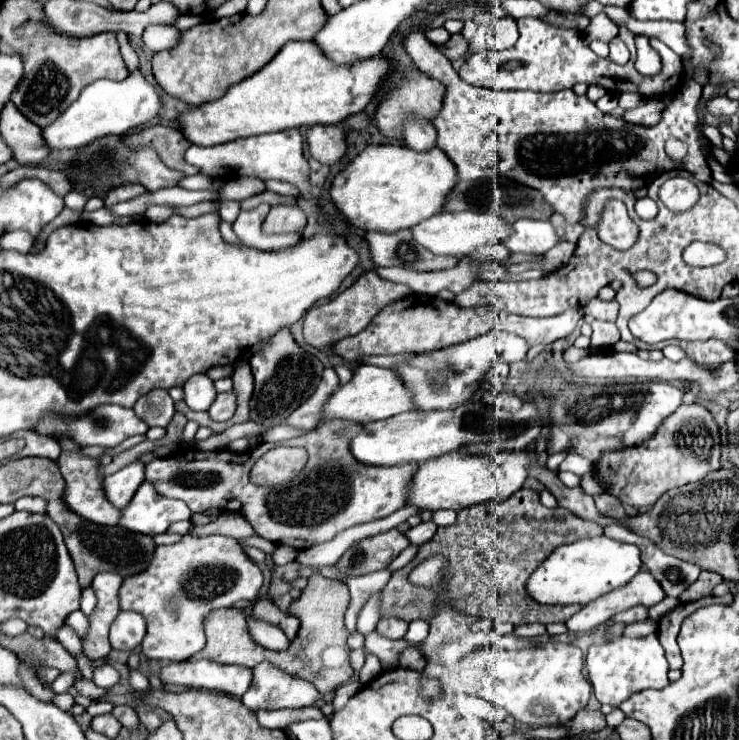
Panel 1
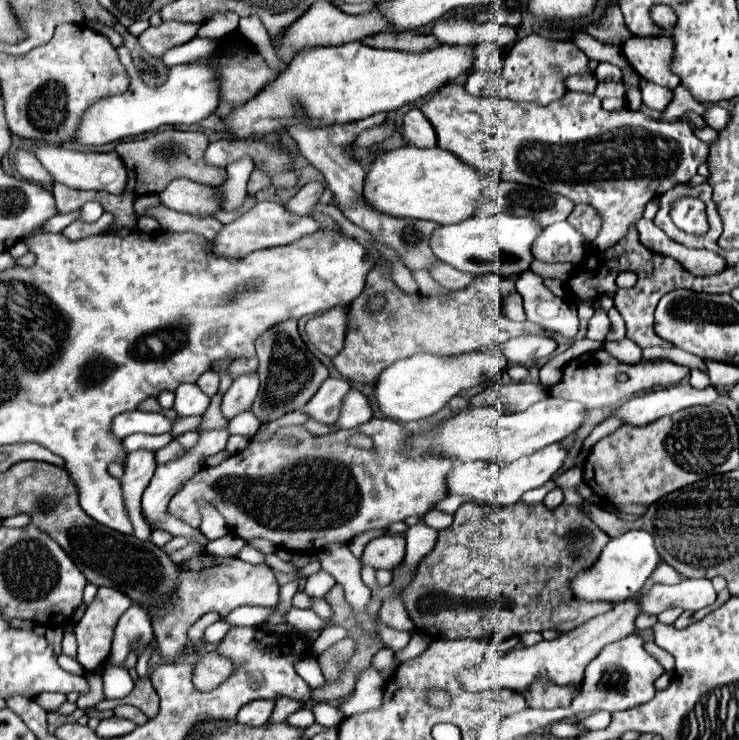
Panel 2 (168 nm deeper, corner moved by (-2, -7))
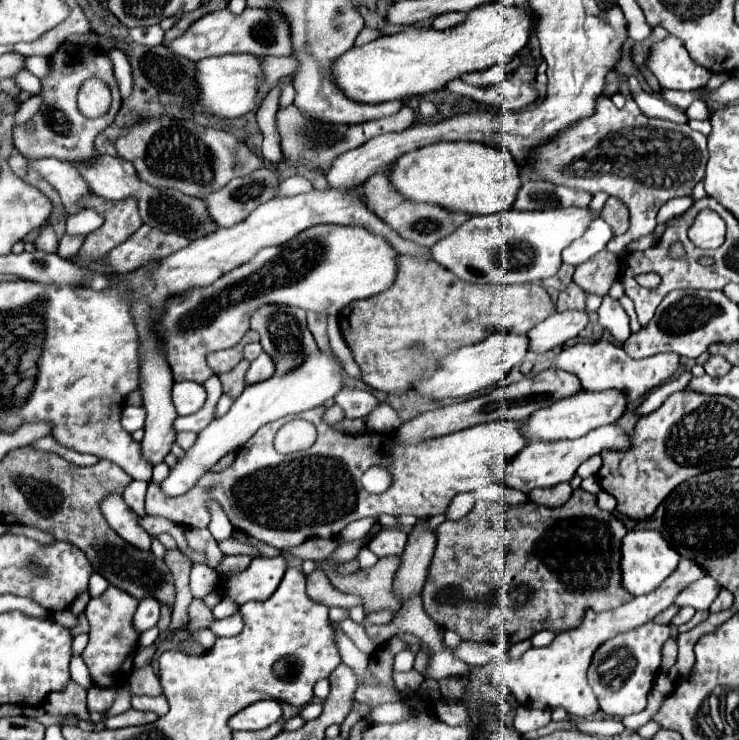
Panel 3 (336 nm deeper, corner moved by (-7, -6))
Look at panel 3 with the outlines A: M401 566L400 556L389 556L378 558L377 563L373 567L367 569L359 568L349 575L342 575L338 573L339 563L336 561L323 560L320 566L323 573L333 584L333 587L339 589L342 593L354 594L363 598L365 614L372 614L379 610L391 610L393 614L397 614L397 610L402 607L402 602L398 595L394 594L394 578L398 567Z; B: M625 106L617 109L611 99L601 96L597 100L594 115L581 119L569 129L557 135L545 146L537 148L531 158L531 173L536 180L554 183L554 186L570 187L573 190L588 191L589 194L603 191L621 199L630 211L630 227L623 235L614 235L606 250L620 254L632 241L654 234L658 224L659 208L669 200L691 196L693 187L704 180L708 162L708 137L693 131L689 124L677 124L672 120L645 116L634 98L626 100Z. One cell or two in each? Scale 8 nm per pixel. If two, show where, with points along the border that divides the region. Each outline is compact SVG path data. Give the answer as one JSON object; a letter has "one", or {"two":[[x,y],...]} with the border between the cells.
{"A":"one","B":"one"}

